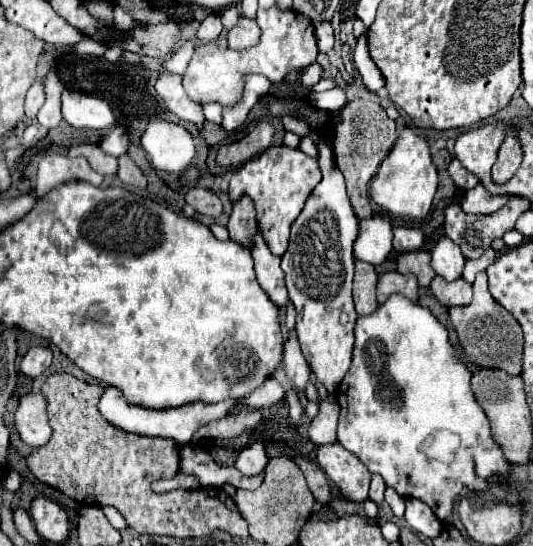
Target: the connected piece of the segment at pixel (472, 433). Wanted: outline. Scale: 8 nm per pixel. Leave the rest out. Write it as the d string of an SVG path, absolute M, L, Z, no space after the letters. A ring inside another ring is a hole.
M392 294L382 306L378 306L378 310L374 314L358 318L352 366L346 372L346 376L342 378L342 382L338 384L338 390L336 390L336 398L338 398L338 404L340 404L338 442L342 446L346 446L348 450L352 450L354 454L358 454L358 458L362 458L362 462L368 466L368 470L374 472L374 474L380 474L384 478L386 486L394 488L402 498L416 498L416 500L428 504L432 508L434 516L442 524L452 524L452 520L454 520L452 518L454 498L462 492L462 488L468 488L470 494L474 494L480 500L494 500L496 490L500 486L500 480L506 480L510 476L510 468L512 468L512 462L508 458L504 458L500 444L494 442L494 438L492 438L490 420L488 420L486 412L482 410L482 406L474 398L474 392L470 388L470 378L472 378L472 372L460 362L452 344L448 342L448 330L430 314L430 310L426 310L424 306L420 306L412 300L406 300L402 294Z

